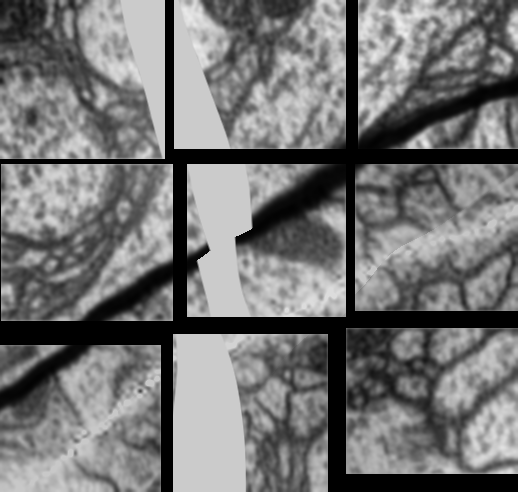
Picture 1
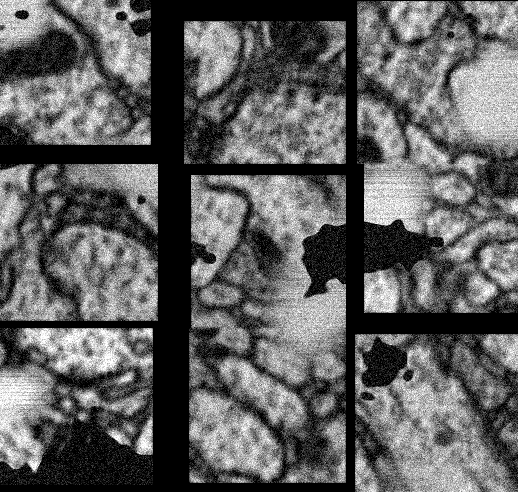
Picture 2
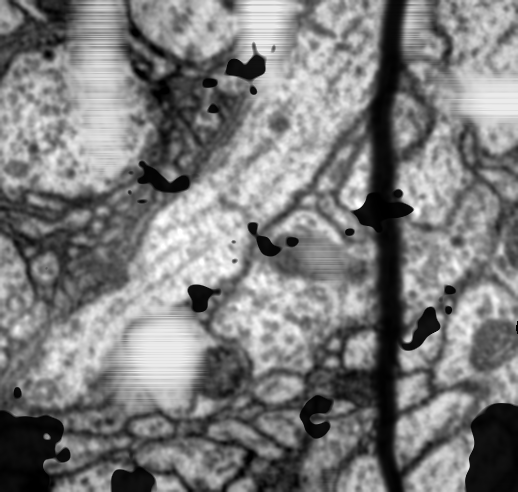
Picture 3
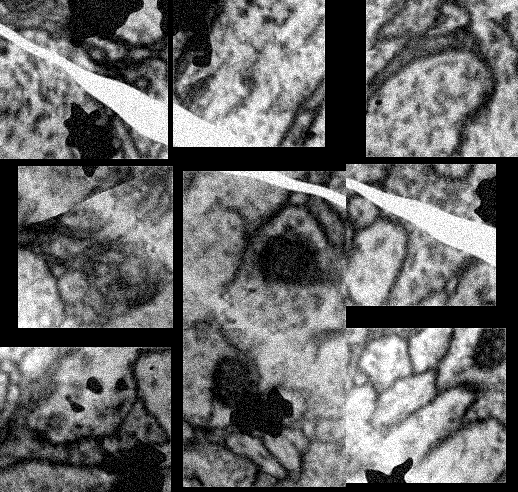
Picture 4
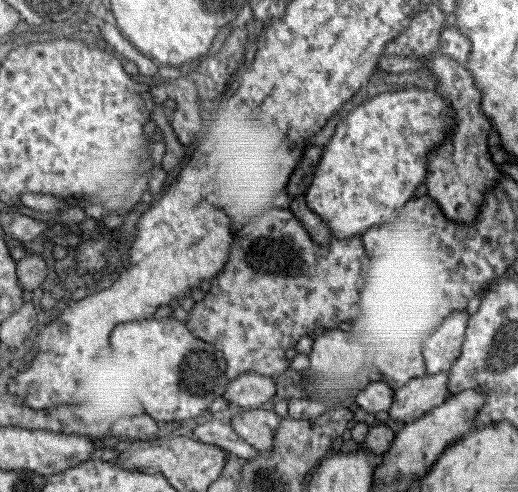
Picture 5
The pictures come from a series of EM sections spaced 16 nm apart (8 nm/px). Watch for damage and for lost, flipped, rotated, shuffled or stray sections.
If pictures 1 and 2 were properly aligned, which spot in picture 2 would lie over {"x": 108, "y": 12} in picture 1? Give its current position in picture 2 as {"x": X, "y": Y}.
{"x": 207, "y": 30}

